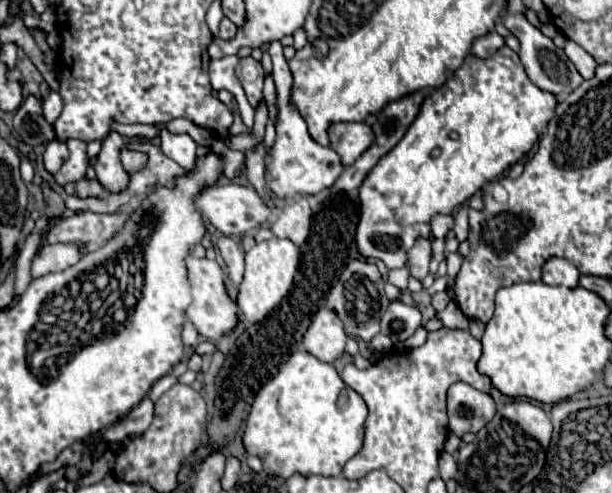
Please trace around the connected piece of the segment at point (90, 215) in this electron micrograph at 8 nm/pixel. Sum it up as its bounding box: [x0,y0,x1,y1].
[47,204,133,254]

